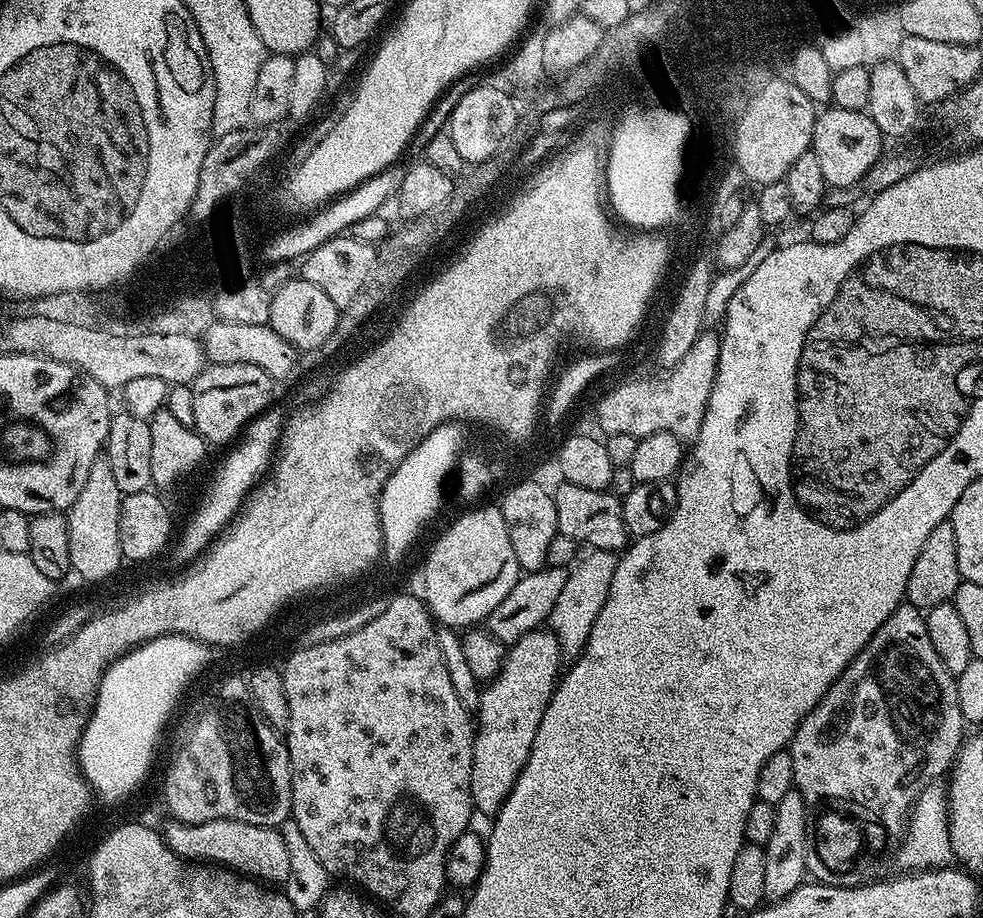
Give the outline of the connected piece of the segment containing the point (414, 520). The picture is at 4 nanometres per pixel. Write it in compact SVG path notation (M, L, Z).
M456 422L440 424L430 434L426 434L426 438L390 474L390 478L384 484L384 489L380 491L380 525L384 539L382 552L411 553L414 548L412 543L419 538L424 523L439 510L440 503L444 500L444 487L448 484L448 475L451 477L457 471L462 460L460 443L463 442L464 436L460 433L460 428L461 425Z

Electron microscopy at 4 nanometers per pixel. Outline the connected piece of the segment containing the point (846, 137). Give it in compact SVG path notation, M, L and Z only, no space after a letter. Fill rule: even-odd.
M828 106L817 115L810 151L818 158L825 185L837 189L854 186L854 182L861 180L866 170L870 170L874 162L878 162L885 144L885 137L881 136L878 126L874 126L867 111Z

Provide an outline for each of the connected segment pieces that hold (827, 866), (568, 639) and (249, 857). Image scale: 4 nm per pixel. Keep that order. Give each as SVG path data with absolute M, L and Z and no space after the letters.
M907 602L899 604L894 610L894 614L890 614L890 618L886 618L886 622L882 622L882 626L878 626L878 630L872 635L866 647L846 665L844 673L828 687L826 694L818 702L818 706L814 706L814 710L810 710L810 714L806 714L806 718L800 723L794 734L790 745L794 762L794 788L795 791L802 794L804 807L808 809L809 817L814 818L810 824L811 847L809 847L806 858L807 875L813 881L833 884L839 888L854 888L865 883L866 876L860 872L852 872L852 863L859 856L866 855L867 852L884 852L887 848L892 848L895 844L897 847L901 843L916 799L925 788L933 782L939 781L936 779L944 771L945 775L953 767L962 747L962 741L966 736L966 731L964 732L966 721L962 714L962 706L958 706L956 682L946 670L946 666L942 666L942 662L934 650L934 642L930 642L930 634L926 630L924 618L925 613L921 609L915 608L913 604Z
M592 550L587 554L589 556L584 561L581 559L569 571L566 586L562 586L562 595L558 597L558 602L554 602L554 610L547 618L550 631L558 638L561 653L569 658L575 658L583 652L594 626L594 618L598 618L602 606L606 606L606 594L610 594L610 582L614 579L618 559L615 552Z
M211 820L202 824L168 822L162 828L162 835L170 850L189 862L211 862L272 886L283 885L290 874L289 851L279 827L254 826L237 820Z

